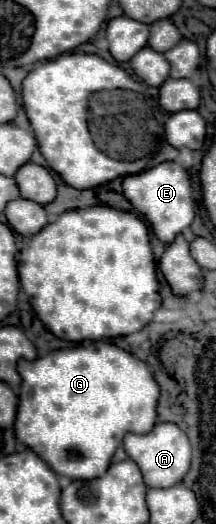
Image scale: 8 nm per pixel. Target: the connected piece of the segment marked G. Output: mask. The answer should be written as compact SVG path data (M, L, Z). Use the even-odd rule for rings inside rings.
M84 341L84 344L72 348L54 350L32 362L21 359L18 372L22 376L22 384L16 438L40 454L40 458L44 458L44 462L48 462L48 466L52 466L52 470L60 476L68 476L72 480L92 480L104 476L116 448L124 440L124 434L146 434L156 424L160 386L148 364L109 341Z

